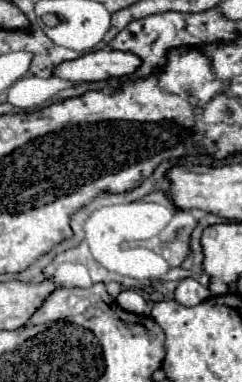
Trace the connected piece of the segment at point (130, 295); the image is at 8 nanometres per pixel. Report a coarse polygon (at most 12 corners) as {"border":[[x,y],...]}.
{"border":[[122,290],[116,300],[126,312],[150,314],[136,290]]}

